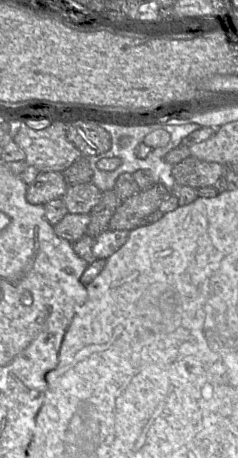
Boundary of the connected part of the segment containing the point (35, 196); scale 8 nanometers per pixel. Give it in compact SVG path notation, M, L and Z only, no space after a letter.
M40 171L35 180L27 185L26 199L34 205L45 205L53 199L62 198L67 188L62 172Z

